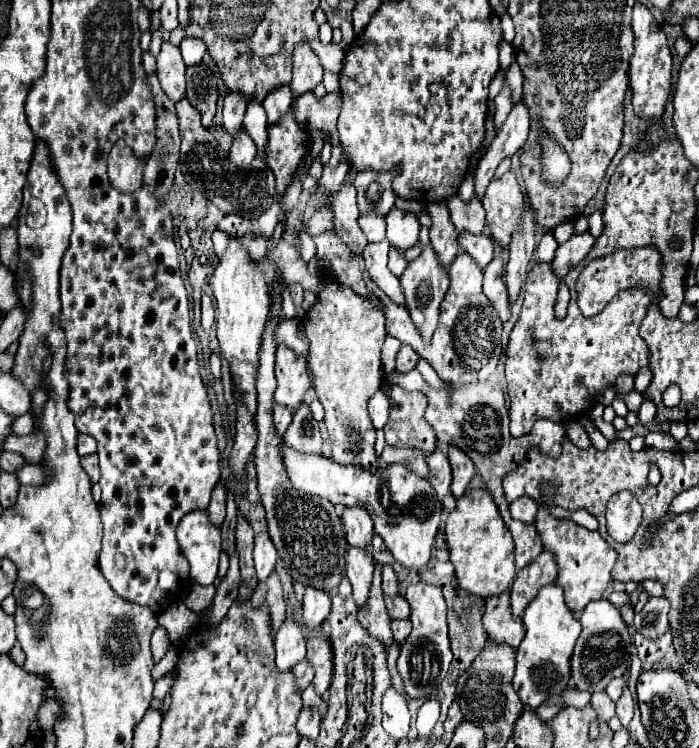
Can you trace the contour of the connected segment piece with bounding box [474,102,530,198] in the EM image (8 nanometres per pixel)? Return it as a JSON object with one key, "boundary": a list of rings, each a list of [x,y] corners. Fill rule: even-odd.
{"boundary":[[[518,102],[512,112],[508,114],[506,122],[502,124],[498,136],[494,138],[492,146],[488,148],[486,156],[482,158],[478,170],[476,170],[476,176],[474,176],[474,188],[476,188],[476,194],[478,198],[482,198],[486,186],[490,184],[492,176],[494,176],[494,170],[498,168],[498,164],[504,160],[504,158],[510,158],[514,156],[522,144],[526,142],[528,138],[528,124],[530,124],[530,116],[528,116],[528,110],[522,102]]]}

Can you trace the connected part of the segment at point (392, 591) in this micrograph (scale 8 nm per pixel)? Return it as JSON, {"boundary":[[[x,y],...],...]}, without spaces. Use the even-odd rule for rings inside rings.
{"boundary":[[[390,566],[382,568],[382,590],[384,590],[384,596],[396,596],[398,594],[398,580],[396,580],[396,574]]]}

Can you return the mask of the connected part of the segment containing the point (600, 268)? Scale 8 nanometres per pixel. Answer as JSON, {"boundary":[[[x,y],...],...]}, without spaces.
{"boundary":[[[636,248],[636,250],[620,250],[612,252],[604,258],[590,262],[576,284],[578,290],[578,306],[585,317],[600,313],[619,292],[643,286],[649,295],[658,295],[662,279],[662,256],[658,256],[656,248]]]}

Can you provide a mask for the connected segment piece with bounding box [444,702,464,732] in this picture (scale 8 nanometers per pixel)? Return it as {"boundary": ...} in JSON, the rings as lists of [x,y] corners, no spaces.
{"boundary":[[[454,702],[454,704],[450,706],[450,710],[448,710],[448,718],[446,718],[446,722],[444,722],[444,730],[446,730],[446,732],[454,732],[454,728],[456,728],[462,720],[464,720],[464,718],[462,718],[462,712],[460,712],[458,704]]]}

